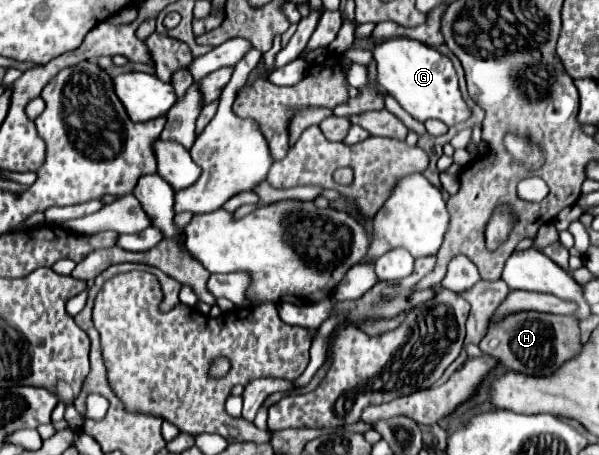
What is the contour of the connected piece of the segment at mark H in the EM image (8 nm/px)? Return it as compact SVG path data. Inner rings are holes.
M518 311L504 315L504 319L500 321L492 321L478 347L482 349L482 353L496 357L510 371L534 377L546 377L554 373L556 367L560 367L560 363L580 353L582 343L578 321L574 317L538 313L538 311Z

